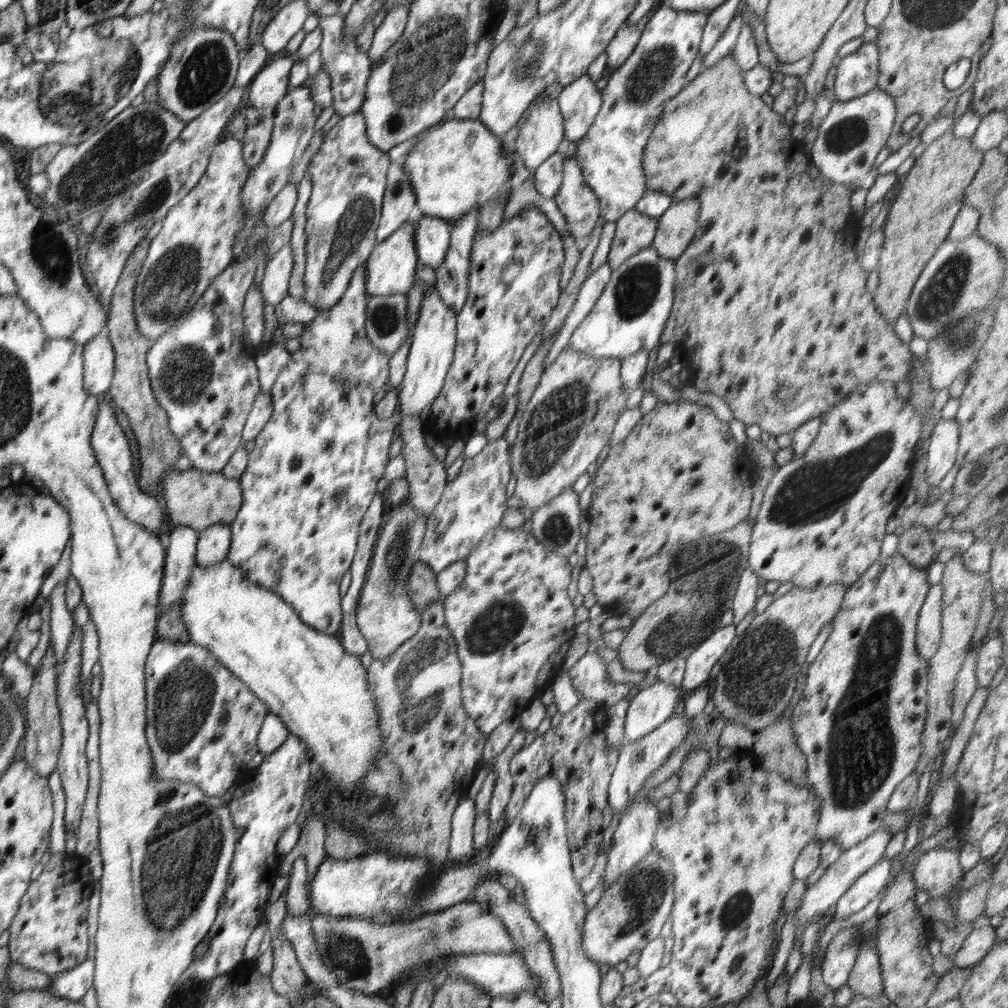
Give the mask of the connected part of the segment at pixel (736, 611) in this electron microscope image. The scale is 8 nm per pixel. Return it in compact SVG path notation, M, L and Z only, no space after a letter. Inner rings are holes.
M746 566L742 576L740 576L739 584L736 587L734 601L733 601L733 624L737 627L742 620L754 610L757 602L756 592L758 589L758 576L750 568Z

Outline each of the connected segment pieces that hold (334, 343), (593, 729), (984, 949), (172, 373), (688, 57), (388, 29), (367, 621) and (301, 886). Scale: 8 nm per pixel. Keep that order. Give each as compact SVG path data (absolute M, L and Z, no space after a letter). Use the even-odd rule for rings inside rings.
M359 266L352 275L352 280L345 290L344 296L330 308L318 312L318 314L304 327L300 336L300 348L295 353L290 353L290 360L276 377L273 388L270 390L273 398L273 413L265 427L255 436L256 445L249 453L246 470L239 478L242 487L243 503L239 513L231 524L231 545L227 554L230 564L241 568L248 577L250 583L256 583L264 589L272 589L278 596L294 608L300 621L316 631L332 635L341 628L342 606L340 598L340 581L342 576L351 567L360 532L360 525L372 499L376 496L376 483L383 477L384 469L390 460L388 449L394 432L401 423L401 413L397 410L390 418L381 419L375 415L374 396L382 388L387 388L389 378L389 356L373 348L373 344L367 337L365 327L365 310L367 309L369 295L366 292L366 267Z
M582 698L570 712L564 714L556 728L550 728L544 735L537 736L531 744L520 749L509 764L513 791L505 808L507 825L518 816L533 786L542 777L552 776L561 784L565 794L567 843L571 852L573 875L578 882L594 868L602 848L602 834L613 816L608 804L608 787L617 765L619 750L605 740L608 709L606 704Z
M986 917L977 920L972 932L965 938L962 948L952 957L955 966L967 971L976 963L980 963L986 953L999 941L995 929Z
M250 257L245 261L230 264L218 275L210 286L204 291L204 294L198 299L198 302L191 308L189 313L182 315L159 339L153 341L148 352L148 373L151 383L151 388L158 404L165 409L169 418L170 430L178 437L181 447L185 452L192 467L197 467L198 470L204 472L222 472L230 457L236 452L236 449L242 445L242 431L251 411L256 395L261 393L258 373L255 363L257 351L254 349L251 340L248 338L246 327L244 326L243 306L246 295L253 285L254 273L256 272L257 259Z
M665 3L646 23L637 45L630 56L619 66L608 80L601 92L601 108L588 130L580 141L575 142L575 159L580 164L582 175L588 187L596 193L599 200L600 214L608 222L617 221L625 212L634 209L634 205L644 196L646 178L642 170L642 153L644 153L648 137L652 135L654 126L662 110L670 99L673 99L684 88L686 72L690 70L707 23L707 11L679 11L670 8Z
M402 5L390 9L380 26L375 30L367 55L375 67L385 52L400 38L407 23L407 11Z
M407 502L391 514L379 532L356 612L357 628L374 660L390 657L398 646L420 630L422 614L412 605L406 586L413 564L418 561L427 524L430 524L428 518L428 514L418 514L417 509Z
M298 857L293 863L285 897L287 913L295 917L310 913L311 901L307 896L308 867L304 861L304 857Z

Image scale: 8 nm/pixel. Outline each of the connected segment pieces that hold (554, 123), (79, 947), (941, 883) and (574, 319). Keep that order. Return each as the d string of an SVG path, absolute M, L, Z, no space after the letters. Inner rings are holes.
M546 90L538 94L530 108L524 125L515 139L515 151L524 160L526 170L535 175L548 157L557 152L564 141L564 118L557 97Z
M74 852L52 855L48 864L41 867L22 901L22 916L9 928L7 947L14 963L32 970L45 972L50 981L58 973L73 969L87 957L88 935L86 916L88 906L86 884L88 873L84 856Z
M924 849L914 863L912 874L916 887L926 890L929 898L948 897L963 879L958 849Z
M608 263L602 264L597 270L586 277L579 290L576 302L572 310L567 314L556 340L545 358L545 368L549 367L558 355L565 349L571 334L582 322L582 319L592 310L599 296L603 293L604 287L609 283L612 269Z

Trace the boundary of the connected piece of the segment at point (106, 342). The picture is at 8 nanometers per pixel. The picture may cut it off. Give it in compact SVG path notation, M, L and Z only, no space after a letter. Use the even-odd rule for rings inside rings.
M102 331L85 346L85 389L95 395L107 395L116 374L116 351L109 332Z

